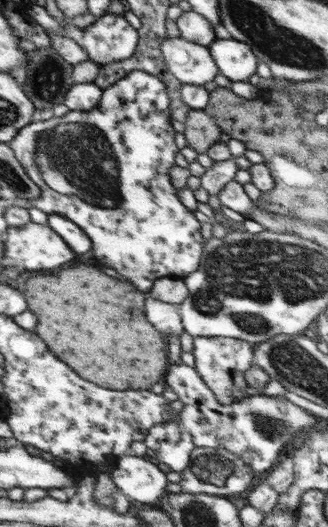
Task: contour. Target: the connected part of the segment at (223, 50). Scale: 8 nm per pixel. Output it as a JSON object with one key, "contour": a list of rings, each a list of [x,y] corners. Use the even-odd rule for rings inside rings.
{"contour":[[[218,38],[209,48],[221,74],[230,81],[248,81],[258,69],[260,58],[246,42]]]}

